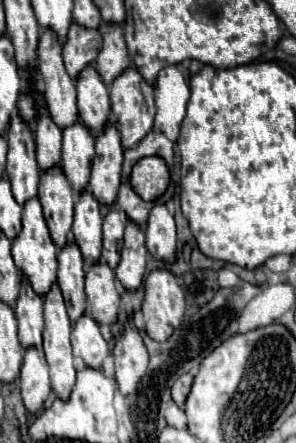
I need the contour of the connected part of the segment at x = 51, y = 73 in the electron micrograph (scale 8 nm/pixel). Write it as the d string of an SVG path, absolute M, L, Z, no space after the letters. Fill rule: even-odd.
M43 31L37 49L37 69L43 79L43 101L49 117L59 129L75 125L77 105L75 105L75 81L65 73L61 45L53 31Z

